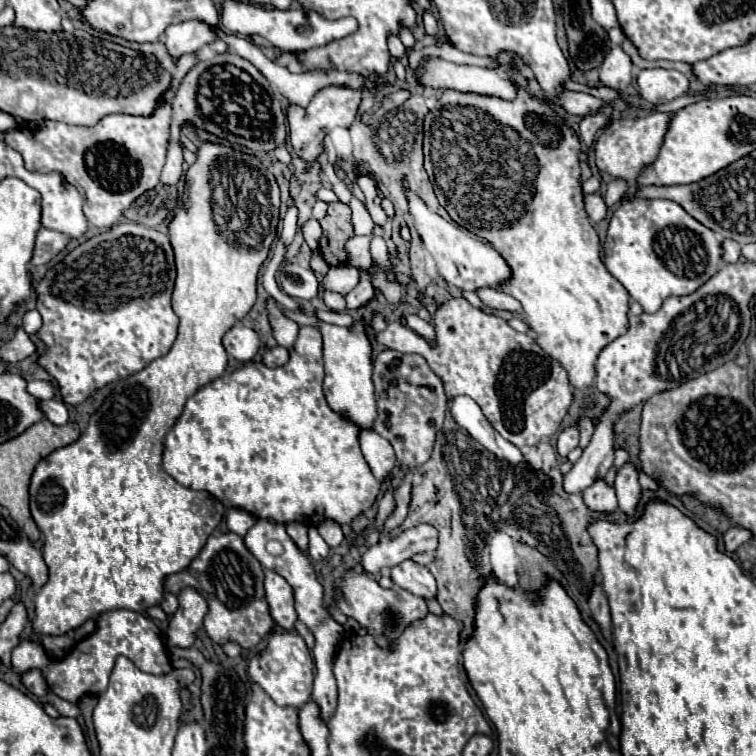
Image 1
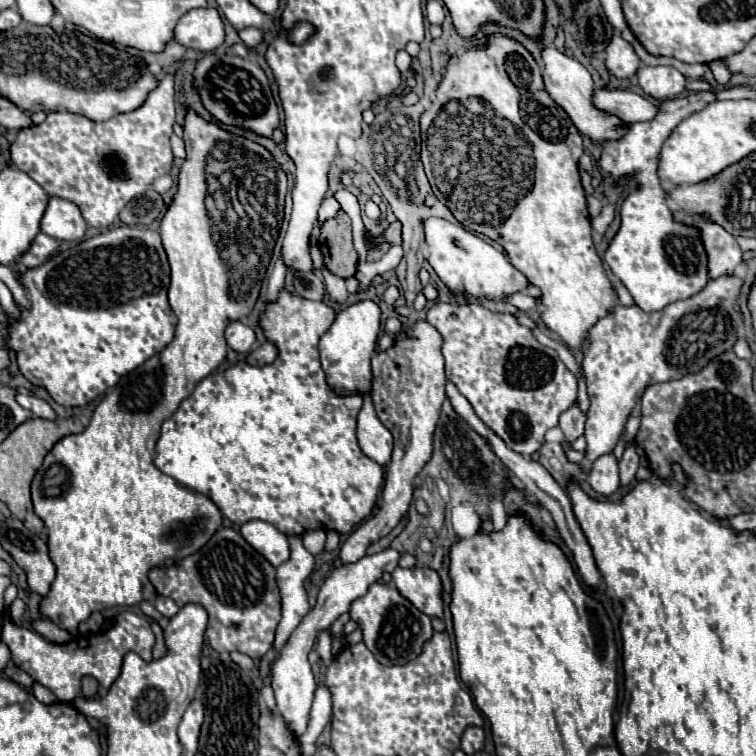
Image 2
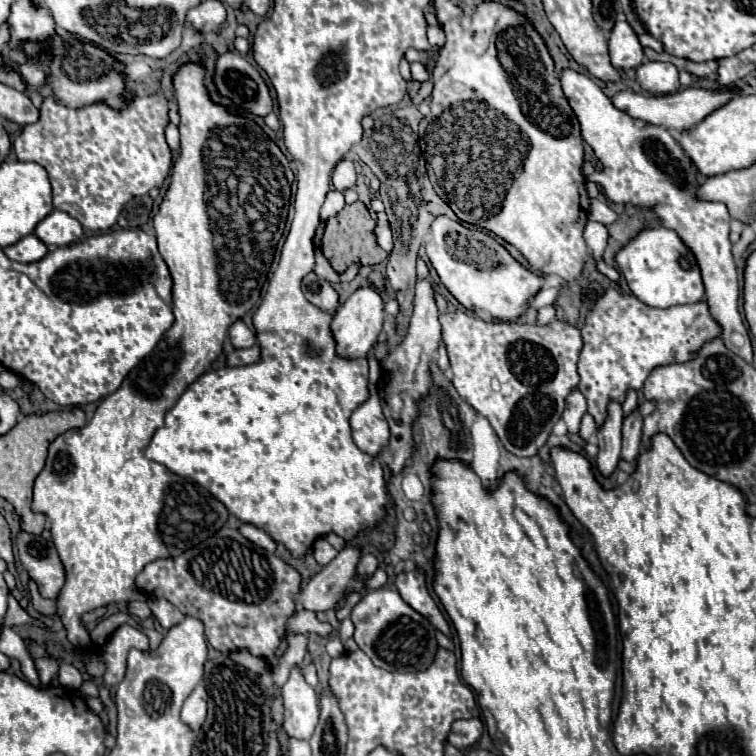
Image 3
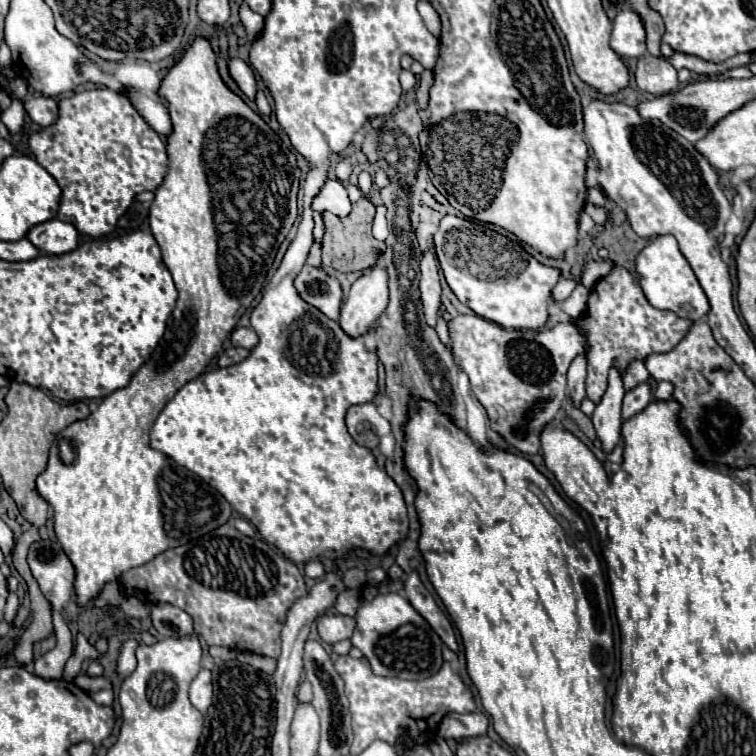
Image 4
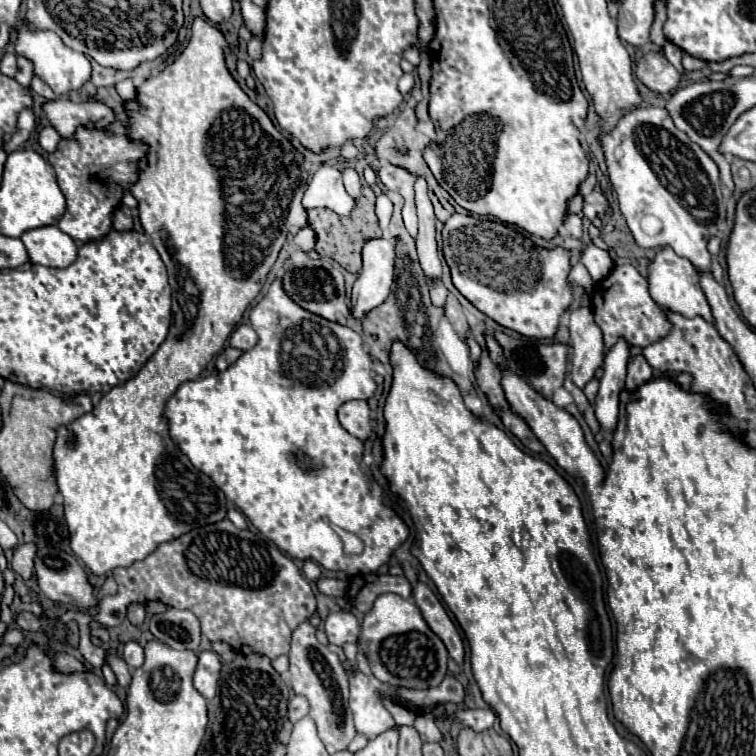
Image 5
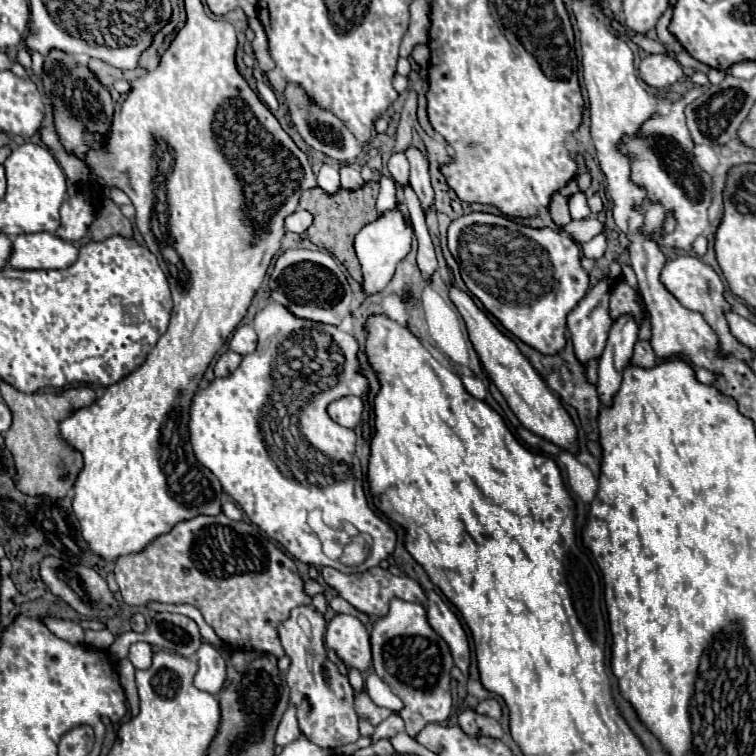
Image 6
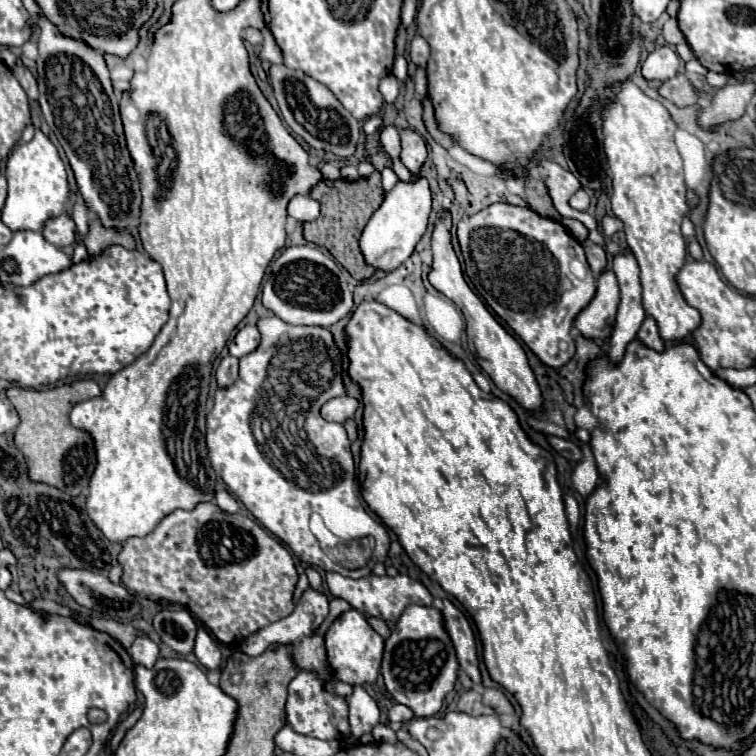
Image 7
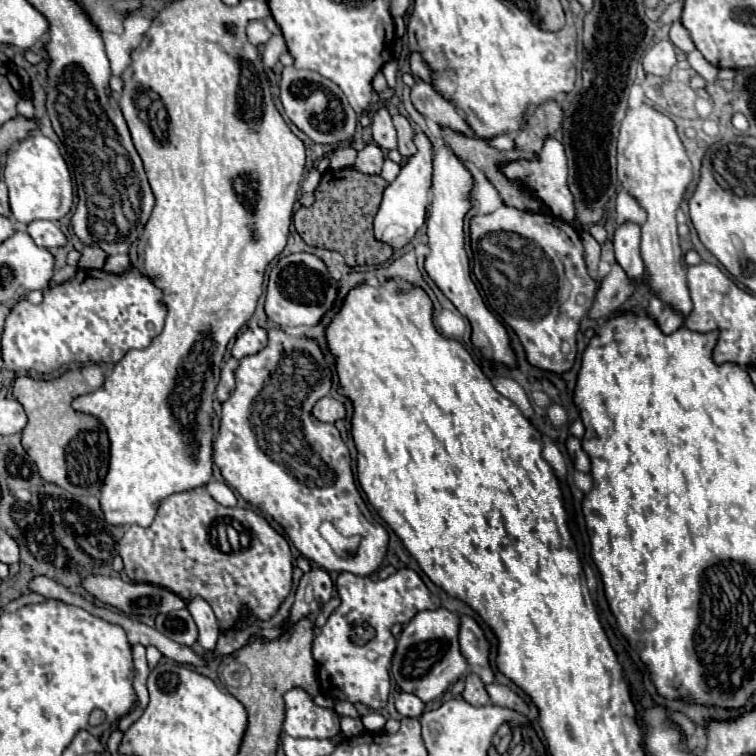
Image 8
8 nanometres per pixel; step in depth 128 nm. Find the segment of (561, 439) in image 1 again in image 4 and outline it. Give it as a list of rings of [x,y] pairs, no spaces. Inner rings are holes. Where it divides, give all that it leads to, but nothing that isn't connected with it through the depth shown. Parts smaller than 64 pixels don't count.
[[[578,356],[570,370],[568,370],[568,398],[572,400],[572,404],[578,408],[580,402],[586,398],[586,390],[584,390],[584,378],[586,378],[586,358]]]

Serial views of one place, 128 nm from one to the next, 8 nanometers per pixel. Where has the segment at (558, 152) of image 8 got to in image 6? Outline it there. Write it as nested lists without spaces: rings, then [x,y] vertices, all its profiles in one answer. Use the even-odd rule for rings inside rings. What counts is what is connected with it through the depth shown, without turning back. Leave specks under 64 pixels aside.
[[[578,192],[578,196],[572,196],[572,198],[570,198],[570,204],[572,204],[570,214],[572,214],[574,220],[584,220],[584,218],[590,216],[590,208],[588,208],[586,196],[584,196],[582,192]]]

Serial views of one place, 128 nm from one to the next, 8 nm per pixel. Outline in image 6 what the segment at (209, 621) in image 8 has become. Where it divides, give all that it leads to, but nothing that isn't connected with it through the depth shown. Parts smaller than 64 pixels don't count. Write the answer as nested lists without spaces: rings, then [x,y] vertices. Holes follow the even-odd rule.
[[[202,644],[200,650],[196,652],[198,656],[198,672],[194,676],[194,686],[210,692],[210,694],[218,694],[224,680],[226,680],[226,662],[220,656],[220,652],[212,646],[212,644]]]

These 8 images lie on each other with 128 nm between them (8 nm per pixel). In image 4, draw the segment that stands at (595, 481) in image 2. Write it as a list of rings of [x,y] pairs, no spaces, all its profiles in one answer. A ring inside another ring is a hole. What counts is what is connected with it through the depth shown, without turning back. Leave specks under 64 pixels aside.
[[[610,370],[610,378],[608,378],[608,390],[602,398],[602,402],[596,406],[592,422],[596,428],[596,434],[602,442],[602,450],[606,454],[610,454],[616,444],[620,442],[620,426],[622,426],[622,418],[620,418],[620,408],[622,408],[622,398],[624,398],[624,386],[622,386],[622,378],[618,374],[618,370]]]

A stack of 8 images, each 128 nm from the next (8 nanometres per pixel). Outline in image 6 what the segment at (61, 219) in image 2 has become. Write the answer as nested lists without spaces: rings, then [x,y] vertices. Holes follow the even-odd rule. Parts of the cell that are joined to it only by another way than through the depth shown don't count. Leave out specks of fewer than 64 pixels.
[[[50,232],[20,234],[14,238],[14,250],[8,266],[20,270],[40,270],[40,268],[68,268],[76,262],[78,250]]]

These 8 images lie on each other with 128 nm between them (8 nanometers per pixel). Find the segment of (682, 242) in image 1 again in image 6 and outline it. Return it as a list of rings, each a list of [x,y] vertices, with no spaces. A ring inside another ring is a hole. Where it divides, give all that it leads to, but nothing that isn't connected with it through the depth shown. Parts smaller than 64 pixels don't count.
[[[684,254],[684,256],[678,256],[674,260],[666,260],[664,268],[662,268],[662,274],[660,274],[660,282],[664,284],[664,288],[668,292],[672,292],[672,296],[688,310],[694,310],[694,312],[700,312],[704,316],[704,320],[710,324],[710,328],[718,334],[720,338],[720,348],[726,352],[726,354],[732,354],[740,360],[744,360],[746,364],[752,362],[752,352],[746,350],[746,346],[742,346],[728,330],[728,322],[724,318],[724,310],[730,310],[730,304],[724,300],[724,286],[718,278],[718,274],[714,272],[714,268],[710,268],[708,264],[704,264],[698,256],[690,256],[690,254]]]

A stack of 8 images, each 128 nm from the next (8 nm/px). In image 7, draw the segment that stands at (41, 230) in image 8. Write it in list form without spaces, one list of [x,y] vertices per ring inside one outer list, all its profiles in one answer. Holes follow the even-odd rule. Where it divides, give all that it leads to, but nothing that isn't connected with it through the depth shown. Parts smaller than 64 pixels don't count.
[[[60,214],[58,218],[52,218],[50,222],[46,222],[42,234],[48,242],[60,248],[66,248],[66,246],[72,246],[76,240],[76,224],[68,214]]]

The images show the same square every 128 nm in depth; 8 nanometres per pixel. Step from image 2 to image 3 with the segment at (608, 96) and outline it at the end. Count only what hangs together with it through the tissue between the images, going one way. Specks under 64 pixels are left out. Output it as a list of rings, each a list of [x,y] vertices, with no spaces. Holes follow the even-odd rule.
[[[684,88],[684,90],[678,90],[674,94],[666,94],[666,96],[644,96],[644,94],[636,94],[632,90],[622,90],[622,92],[614,94],[610,100],[618,110],[624,110],[626,114],[630,114],[636,120],[660,124],[660,126],[674,128],[674,130],[682,132],[682,130],[688,130],[694,124],[698,124],[702,118],[706,118],[718,106],[726,104],[730,98],[732,98],[732,92],[722,92],[722,90],[708,92],[702,88]]]

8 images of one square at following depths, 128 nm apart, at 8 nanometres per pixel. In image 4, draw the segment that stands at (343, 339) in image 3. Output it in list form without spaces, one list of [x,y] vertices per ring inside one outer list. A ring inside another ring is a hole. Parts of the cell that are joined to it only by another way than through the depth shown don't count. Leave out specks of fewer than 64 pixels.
[[[376,264],[370,274],[360,276],[340,308],[340,328],[350,336],[364,336],[388,306],[386,268]]]

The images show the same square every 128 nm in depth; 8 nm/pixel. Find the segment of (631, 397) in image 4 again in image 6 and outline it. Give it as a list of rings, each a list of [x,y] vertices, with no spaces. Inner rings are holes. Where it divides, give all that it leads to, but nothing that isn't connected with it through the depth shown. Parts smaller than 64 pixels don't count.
[[[636,342],[636,348],[634,348],[634,356],[630,360],[630,364],[634,366],[640,366],[640,368],[652,368],[656,366],[656,356],[650,348],[650,342]]]

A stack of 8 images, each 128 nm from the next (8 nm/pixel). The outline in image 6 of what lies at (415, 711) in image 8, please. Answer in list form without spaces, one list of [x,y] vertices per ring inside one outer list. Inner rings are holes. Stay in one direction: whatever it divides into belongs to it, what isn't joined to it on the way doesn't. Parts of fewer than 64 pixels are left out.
[[[392,714],[390,718],[386,718],[382,724],[376,726],[376,732],[372,736],[372,744],[376,744],[378,740],[386,740],[386,738],[392,738],[396,736],[398,732],[402,732],[404,726],[402,726],[402,718],[398,714]]]

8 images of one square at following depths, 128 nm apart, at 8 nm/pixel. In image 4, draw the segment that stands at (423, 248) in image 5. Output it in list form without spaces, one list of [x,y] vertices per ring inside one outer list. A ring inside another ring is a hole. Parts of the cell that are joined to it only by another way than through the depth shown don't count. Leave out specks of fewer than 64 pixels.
[[[426,252],[420,262],[420,302],[426,324],[430,328],[436,326],[438,308],[440,308],[440,276],[438,276],[438,262],[434,252]]]

